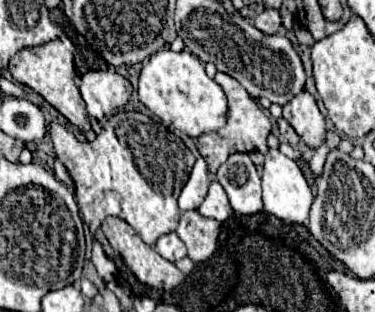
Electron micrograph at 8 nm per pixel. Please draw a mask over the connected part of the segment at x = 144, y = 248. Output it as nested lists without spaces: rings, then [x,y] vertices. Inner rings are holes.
[[[106,217],[104,223],[102,223],[102,231],[104,231],[108,243],[112,245],[112,249],[122,255],[124,263],[128,265],[128,269],[136,275],[136,279],[140,283],[156,287],[156,289],[174,289],[174,287],[178,287],[184,281],[184,273],[174,263],[170,263],[164,257],[160,257],[154,247],[146,245],[138,237],[138,233],[124,219],[120,219],[120,217]]]

